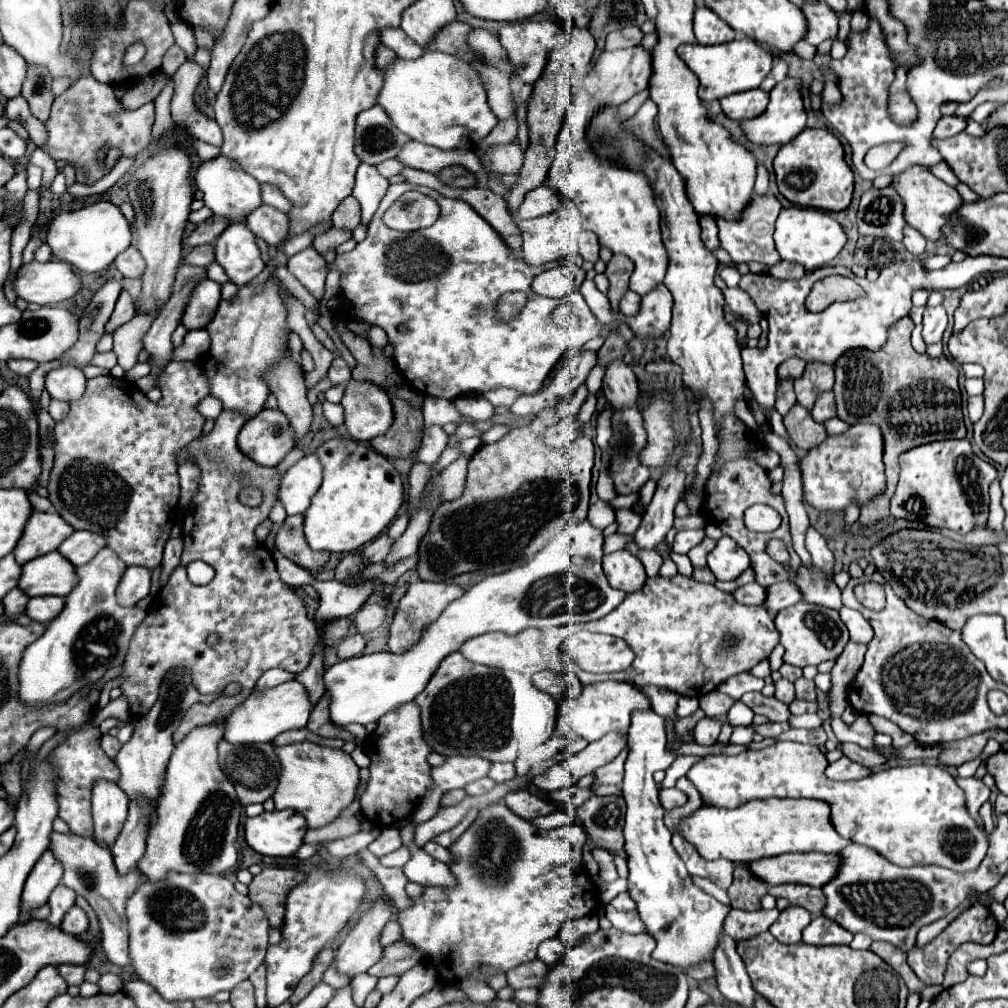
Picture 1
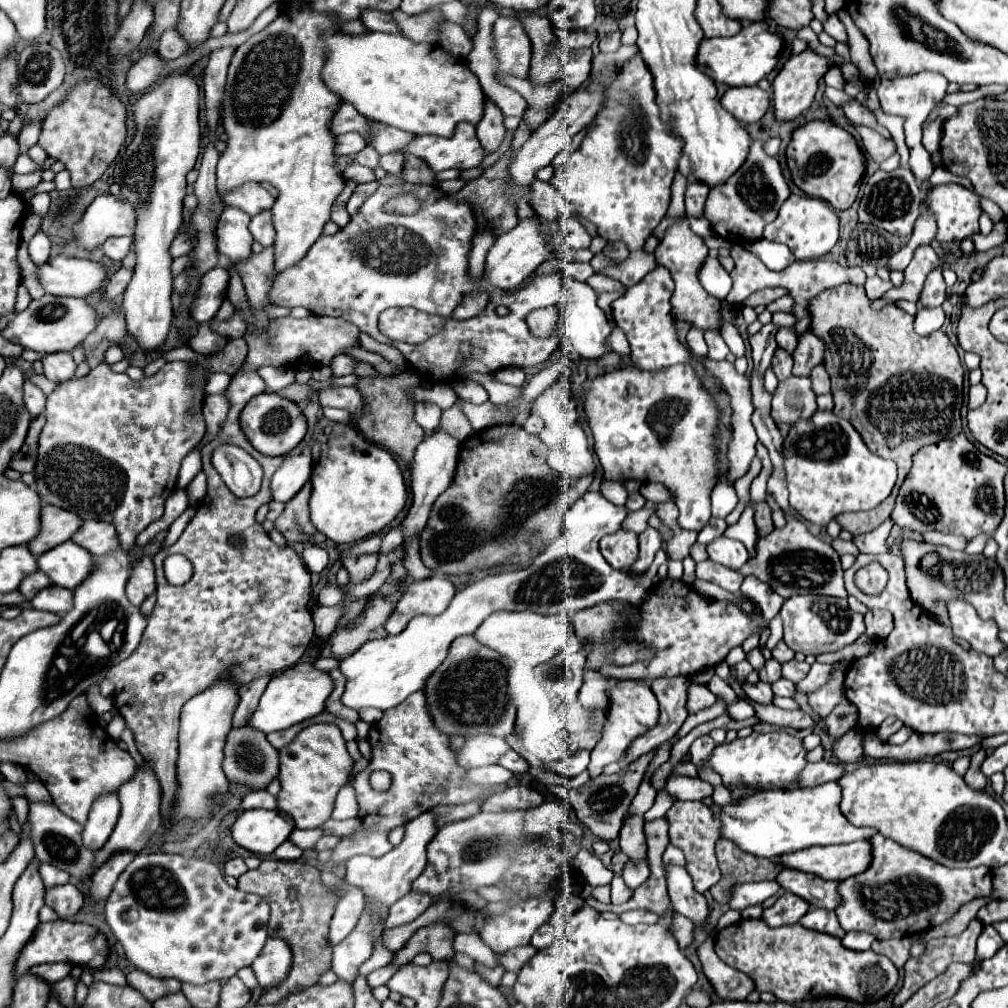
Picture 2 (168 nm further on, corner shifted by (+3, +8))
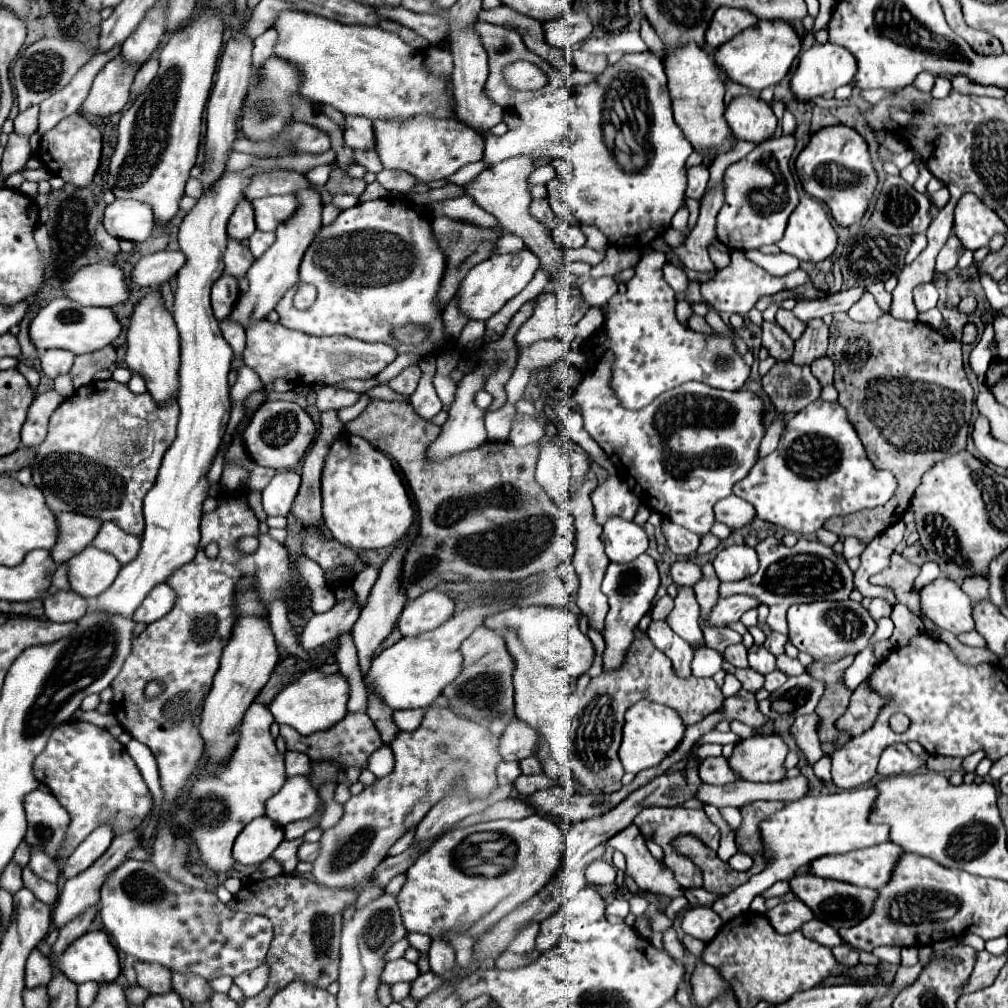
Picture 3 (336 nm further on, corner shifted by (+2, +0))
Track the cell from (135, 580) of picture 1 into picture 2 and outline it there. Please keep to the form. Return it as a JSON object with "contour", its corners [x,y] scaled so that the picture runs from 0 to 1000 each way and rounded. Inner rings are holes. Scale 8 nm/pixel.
{"contour":[[[141,555],[133,561],[131,570],[125,580],[127,596],[135,602],[141,600],[145,592],[149,592],[155,586],[155,570],[153,570],[153,559],[151,555]]]}

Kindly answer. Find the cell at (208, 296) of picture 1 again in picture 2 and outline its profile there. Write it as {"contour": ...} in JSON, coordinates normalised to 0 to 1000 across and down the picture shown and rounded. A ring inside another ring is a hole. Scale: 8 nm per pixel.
{"contour":[[[212,265],[200,273],[198,291],[190,303],[190,316],[194,320],[208,318],[216,311],[220,303],[220,295],[224,293],[226,287],[226,279],[228,279],[228,271],[226,267],[220,265]]]}

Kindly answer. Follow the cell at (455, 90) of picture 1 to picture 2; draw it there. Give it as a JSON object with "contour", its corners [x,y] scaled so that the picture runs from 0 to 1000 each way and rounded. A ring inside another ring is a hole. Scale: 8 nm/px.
{"contour":[[[331,33],[323,41],[323,61],[317,74],[329,92],[333,92],[341,102],[351,104],[355,112],[361,112],[361,116],[395,126],[409,134],[427,132],[446,136],[456,120],[472,124],[472,120],[476,120],[476,112],[480,112],[478,86],[474,82],[474,76],[464,68],[464,63],[458,57],[437,49],[437,45],[411,43],[405,41],[405,37],[393,33]]]}

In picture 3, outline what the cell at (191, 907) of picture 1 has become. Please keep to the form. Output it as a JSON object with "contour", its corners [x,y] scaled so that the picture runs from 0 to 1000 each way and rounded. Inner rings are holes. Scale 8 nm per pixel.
{"contour":[[[128,852],[118,862],[114,862],[100,880],[98,898],[102,918],[118,943],[134,949],[136,953],[164,957],[168,963],[191,965],[203,969],[205,973],[221,967],[237,969],[243,963],[251,963],[261,955],[271,932],[271,920],[265,910],[233,904],[225,900],[225,896],[219,896],[213,884],[188,880],[172,872],[168,866],[158,864],[150,854]]]}

